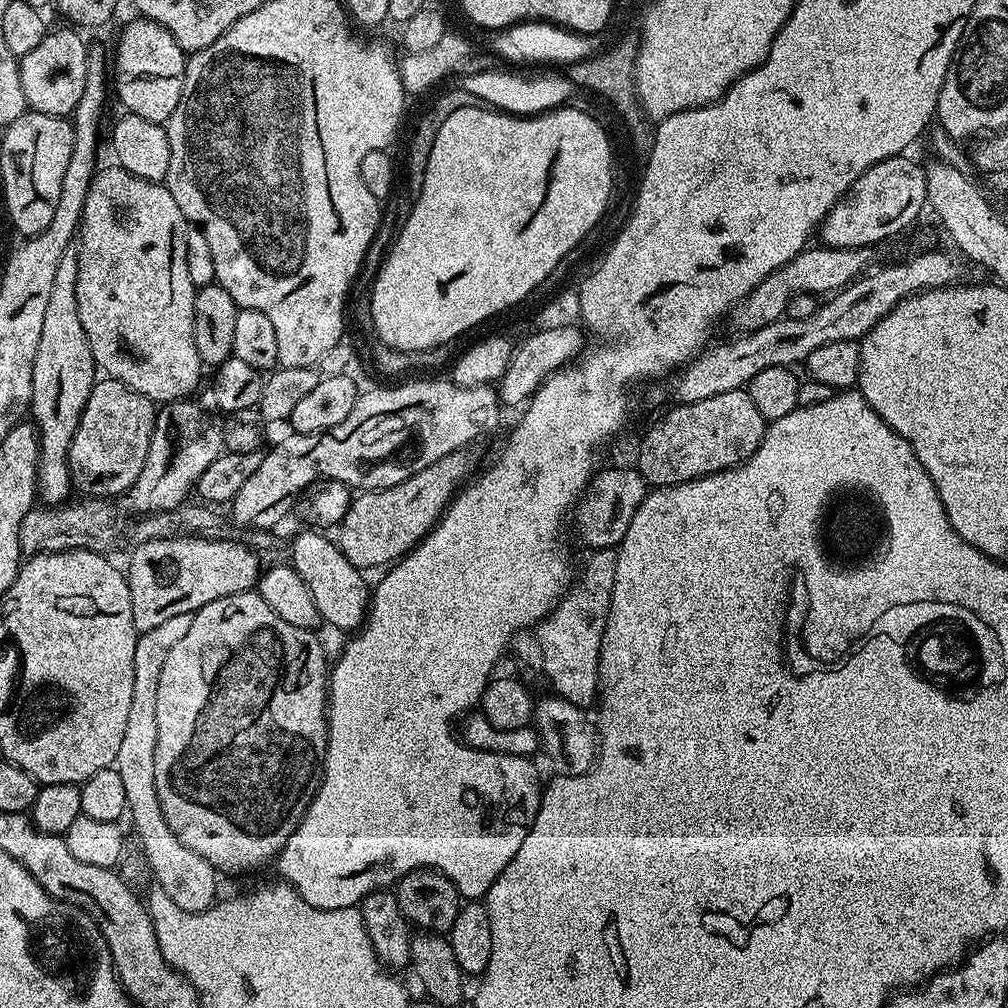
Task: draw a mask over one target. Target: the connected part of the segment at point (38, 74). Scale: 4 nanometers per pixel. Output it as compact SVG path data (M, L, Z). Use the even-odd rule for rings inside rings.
M63 26L57 30L49 31L47 36L30 50L30 54L19 57L20 77L22 78L22 94L26 94L29 109L51 116L71 117L72 111L78 106L78 98L82 98L83 85L86 82L86 58L88 57L89 41L84 41L79 31Z

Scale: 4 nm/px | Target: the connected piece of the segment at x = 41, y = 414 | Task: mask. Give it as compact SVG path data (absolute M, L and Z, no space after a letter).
M69 246L62 254L62 262L58 262L58 270L54 273L54 287L50 289L50 303L46 306L46 318L42 322L42 338L38 341L38 354L34 358L30 416L40 441L40 461L36 467L36 482L39 499L48 506L62 505L71 497L68 495L73 495L74 485L68 469L68 447L74 438L74 430L78 430L80 415L90 398L90 390L98 379L98 369L90 354L90 342L86 342L86 330L82 330L82 318L78 318L77 286L76 248Z

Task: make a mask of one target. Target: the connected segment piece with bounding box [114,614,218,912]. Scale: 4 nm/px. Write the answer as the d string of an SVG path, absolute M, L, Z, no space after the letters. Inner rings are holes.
M177 614L167 622L154 626L154 630L139 633L134 646L134 694L130 697L130 714L126 718L126 734L122 746L118 746L118 758L114 767L122 774L126 786L127 815L132 816L132 828L140 839L144 860L152 871L155 887L164 892L165 901L171 907L187 912L204 912L217 903L216 867L200 854L194 854L190 846L182 846L162 814L158 792L154 786L154 746L158 740L158 724L154 722L154 702L158 696L158 678L162 678L162 665L166 654L190 630L192 614Z

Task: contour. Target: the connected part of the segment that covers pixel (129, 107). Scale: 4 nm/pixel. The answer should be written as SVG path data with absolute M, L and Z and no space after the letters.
M135 18L120 32L120 49L114 52L114 96L120 99L124 112L138 114L138 118L150 118L150 122L164 124L178 110L178 102L182 98L184 85L184 66L186 54L178 42L174 42L174 34L163 28L158 22Z

